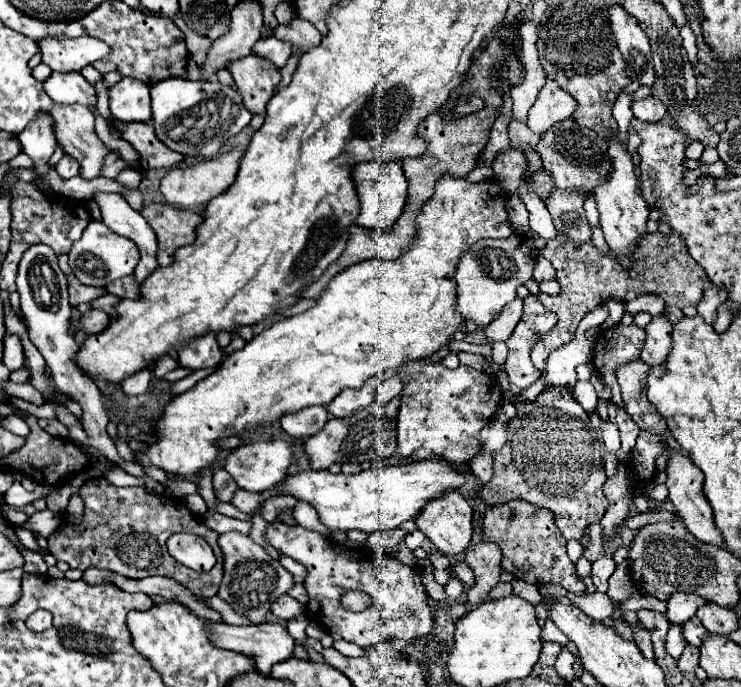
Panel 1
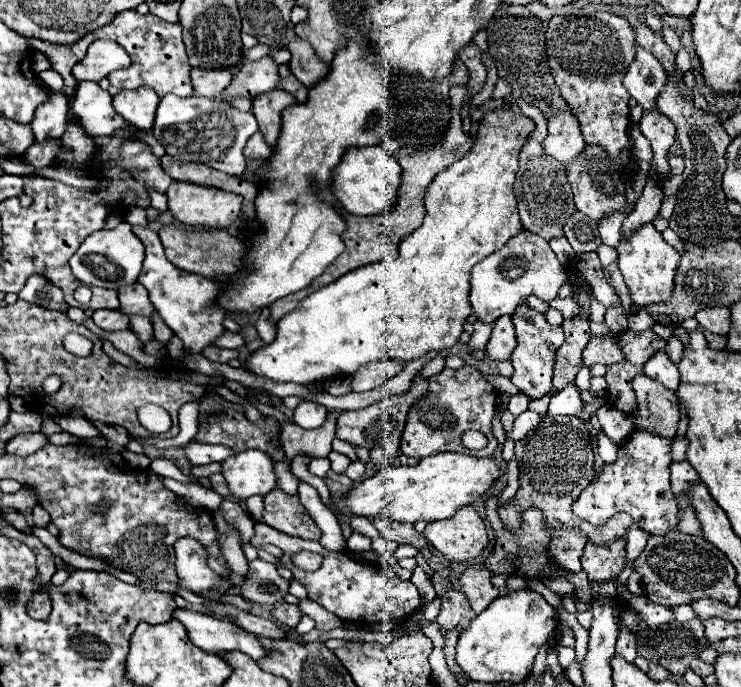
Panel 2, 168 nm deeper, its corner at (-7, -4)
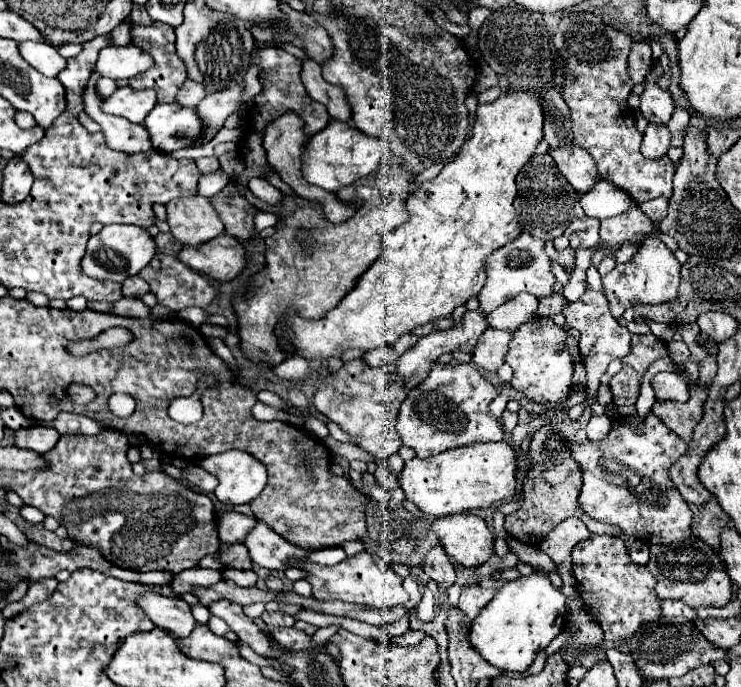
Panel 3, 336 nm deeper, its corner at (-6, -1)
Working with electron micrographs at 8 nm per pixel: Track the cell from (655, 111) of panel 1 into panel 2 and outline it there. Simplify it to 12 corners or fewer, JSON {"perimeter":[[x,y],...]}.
{"perimeter":[[645,112],[639,128],[655,154],[649,174],[669,176],[667,152],[675,126],[661,112]]}

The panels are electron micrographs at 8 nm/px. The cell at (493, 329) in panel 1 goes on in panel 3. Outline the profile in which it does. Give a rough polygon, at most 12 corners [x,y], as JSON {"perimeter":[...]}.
{"perimeter":[[488,327],[472,351],[480,369],[506,363],[510,331]]}

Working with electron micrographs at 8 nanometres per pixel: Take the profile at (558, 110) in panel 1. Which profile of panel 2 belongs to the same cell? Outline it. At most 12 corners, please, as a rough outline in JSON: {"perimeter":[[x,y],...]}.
{"perimeter":[[571,110],[549,118],[543,148],[569,164],[583,152],[585,140]]}

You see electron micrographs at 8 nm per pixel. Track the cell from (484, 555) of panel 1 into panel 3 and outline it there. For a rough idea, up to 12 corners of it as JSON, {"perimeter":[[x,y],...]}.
{"perimeter":[[462,587],[460,609],[472,621],[496,589]]}

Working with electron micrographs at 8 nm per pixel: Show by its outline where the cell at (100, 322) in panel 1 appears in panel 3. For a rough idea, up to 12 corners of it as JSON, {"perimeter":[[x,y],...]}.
{"perimeter":[[120,299],[116,303],[90,301],[100,313],[146,319],[150,307],[142,301]]}

